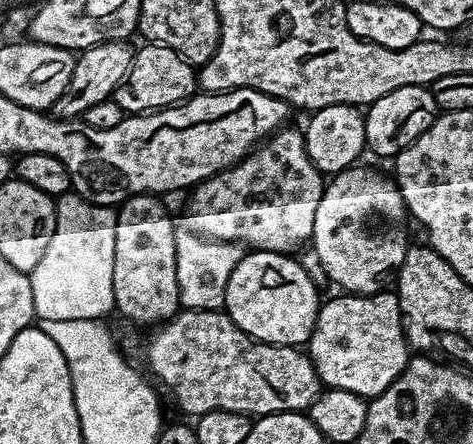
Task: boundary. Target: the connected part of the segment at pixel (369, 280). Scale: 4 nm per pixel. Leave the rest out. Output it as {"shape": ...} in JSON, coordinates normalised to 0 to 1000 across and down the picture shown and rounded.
{"shape":[[[751,369],[738,383],[723,383],[704,394],[687,412],[677,459],[668,466],[668,505],[660,556],[681,608],[708,635],[723,644],[725,655],[742,662],[797,662],[810,651],[808,624],[814,617],[839,619],[841,606],[854,595],[854,577],[863,561],[860,547],[831,536],[825,527],[805,527],[797,509],[805,500],[841,500],[860,489],[863,475],[850,435],[841,430],[839,408],[831,399],[805,392],[799,383],[780,383],[767,369]]]}

